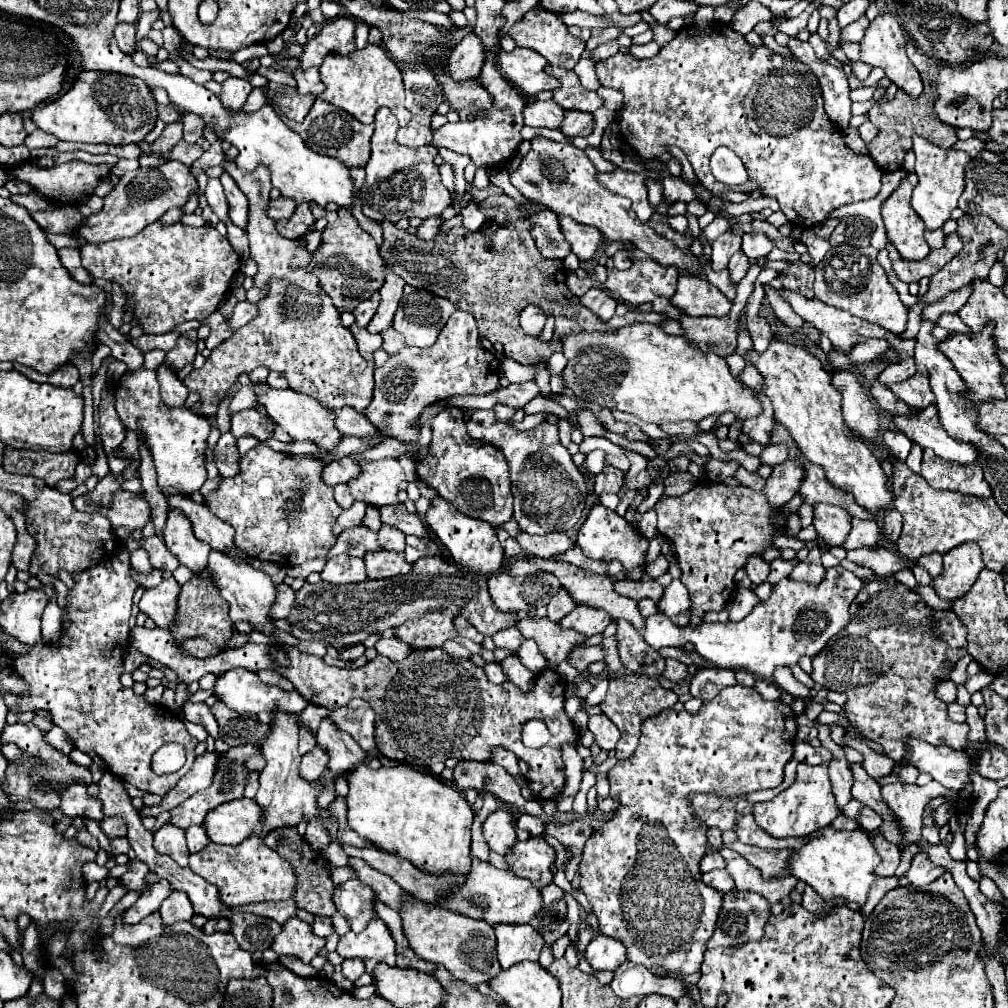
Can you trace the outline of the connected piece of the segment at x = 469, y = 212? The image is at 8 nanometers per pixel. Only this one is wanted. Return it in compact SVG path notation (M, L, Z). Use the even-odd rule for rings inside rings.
M473 200L465 208L461 208L461 216L463 216L463 226L473 232L477 232L487 222L485 214L477 208L477 204Z

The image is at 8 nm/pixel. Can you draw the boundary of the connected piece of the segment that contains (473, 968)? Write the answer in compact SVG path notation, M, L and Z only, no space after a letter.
M407 902L401 906L403 932L409 940L409 946L417 956L427 962L445 966L457 980L477 988L479 984L489 982L501 970L495 952L495 934L493 926L469 916L437 908L425 902Z

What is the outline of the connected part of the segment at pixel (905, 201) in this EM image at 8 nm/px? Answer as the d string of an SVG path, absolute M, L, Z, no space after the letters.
M911 172L881 208L887 236L903 260L923 260L931 252L925 240L925 224L911 208L911 192L915 186L917 174Z

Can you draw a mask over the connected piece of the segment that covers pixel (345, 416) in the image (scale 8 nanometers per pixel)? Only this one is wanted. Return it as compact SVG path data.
M351 406L341 408L341 410L331 410L337 418L337 430L341 430L341 434L349 434L349 436L359 436L359 438L367 438L377 434L375 426L365 418L365 414L351 410Z

